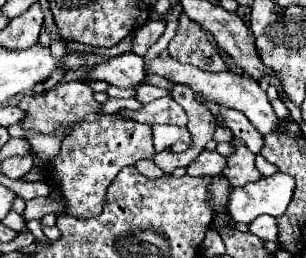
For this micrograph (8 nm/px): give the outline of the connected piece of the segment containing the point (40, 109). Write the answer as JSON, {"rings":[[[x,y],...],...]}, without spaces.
{"rings":[[[70,81],[40,95],[26,95],[20,99],[18,107],[26,113],[26,119],[18,123],[26,131],[56,133],[64,127],[70,129],[70,133],[62,139],[60,153],[46,165],[46,177],[50,179],[48,183],[52,183],[52,187],[66,197],[66,213],[62,211],[60,215],[100,215],[106,203],[106,189],[118,171],[140,159],[152,159],[156,155],[152,127],[134,123],[134,119],[122,119],[120,113],[104,115],[102,105],[94,99],[94,91],[86,83]]]}

